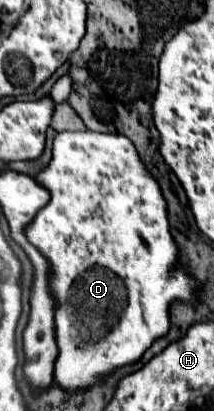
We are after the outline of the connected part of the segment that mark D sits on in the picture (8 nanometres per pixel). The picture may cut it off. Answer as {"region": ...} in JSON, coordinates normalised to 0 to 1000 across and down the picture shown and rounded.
{"region":[[[285,321],[257,331],[248,345],[248,384],[210,414],[182,418],[173,443],[201,448],[238,487],[229,496],[173,516],[164,535],[126,550],[126,579],[154,589],[192,618],[229,633],[238,642],[238,706],[257,706],[257,725],[276,730],[276,749],[257,749],[257,793],[266,793],[266,832],[276,832],[276,871],[257,881],[257,929],[285,944],[407,944],[435,934],[472,934],[481,910],[519,910],[537,895],[621,886],[640,881],[668,856],[752,818],[790,808],[790,745],[818,730],[855,735],[911,735],[911,676],[893,676],[864,652],[827,633],[827,594],[790,564],[790,540],[780,540],[780,511],[771,511],[771,482],[752,472],[743,448],[724,433],[687,418],[668,394],[640,380],[640,365],[621,345],[565,326],[463,326],[463,321]]]}

